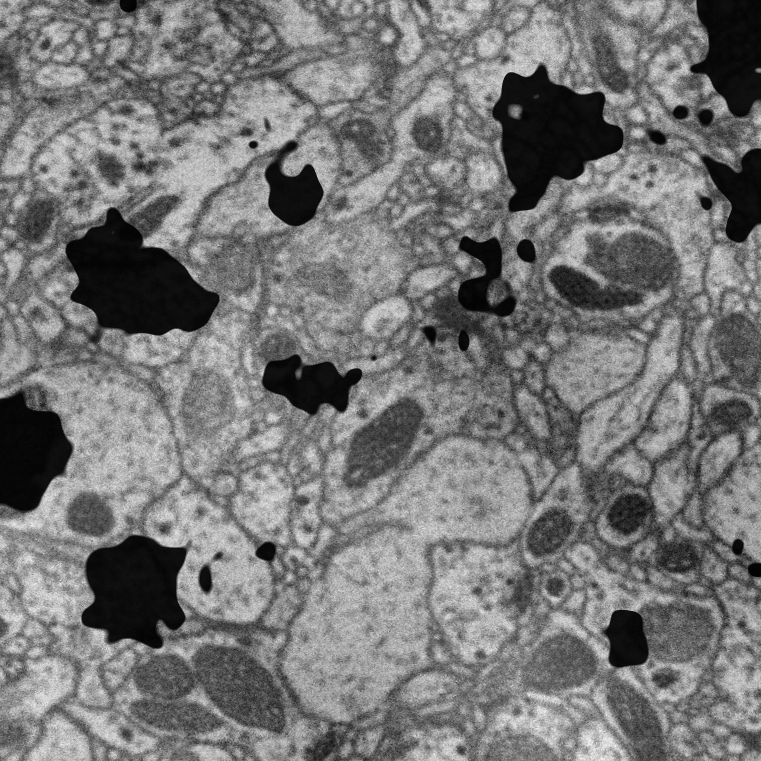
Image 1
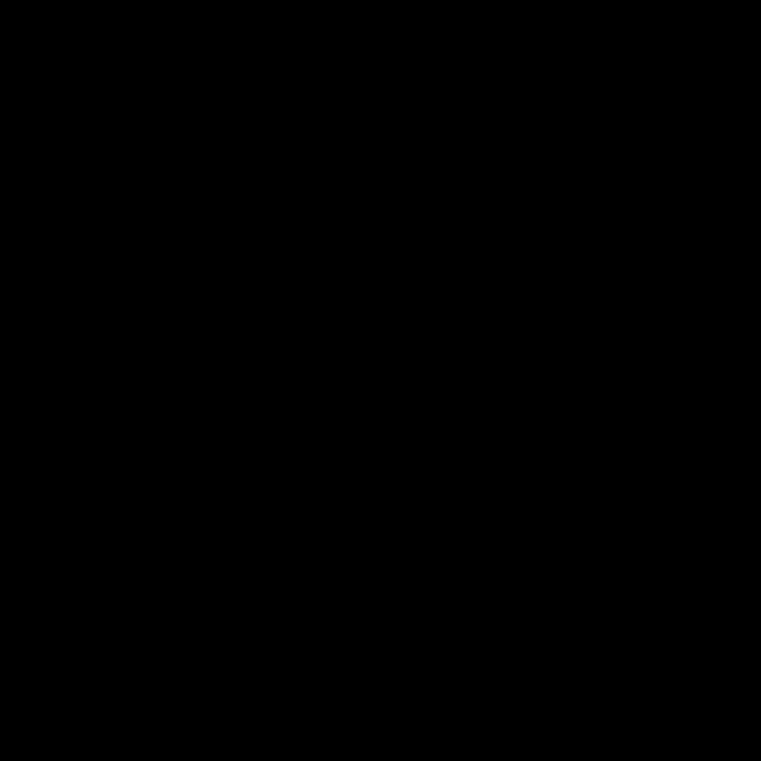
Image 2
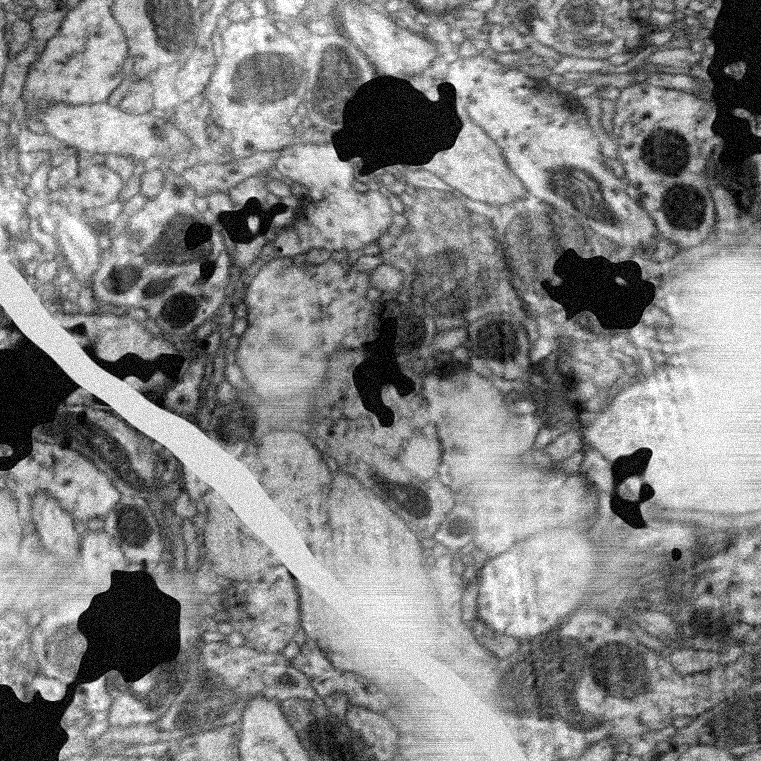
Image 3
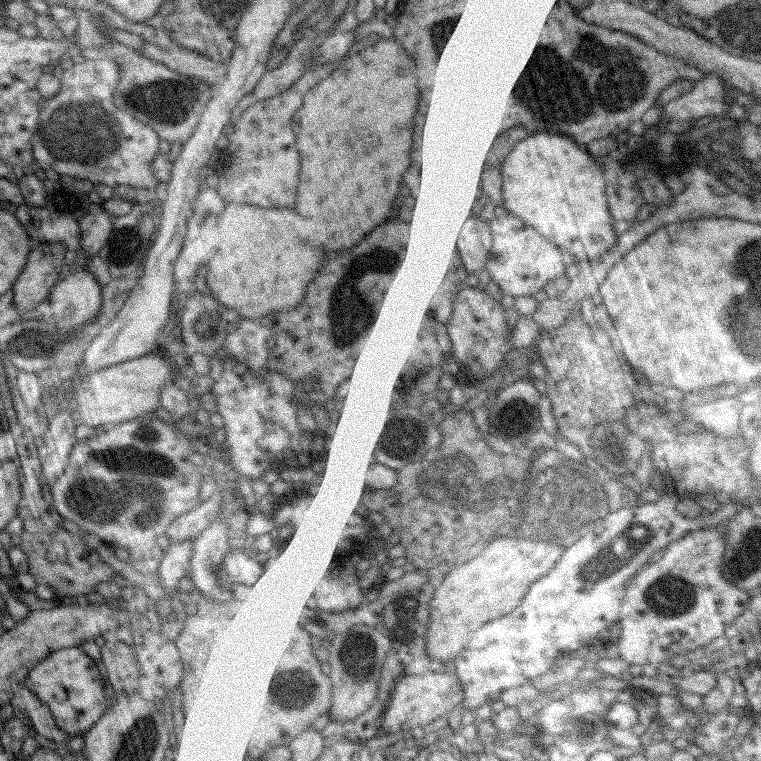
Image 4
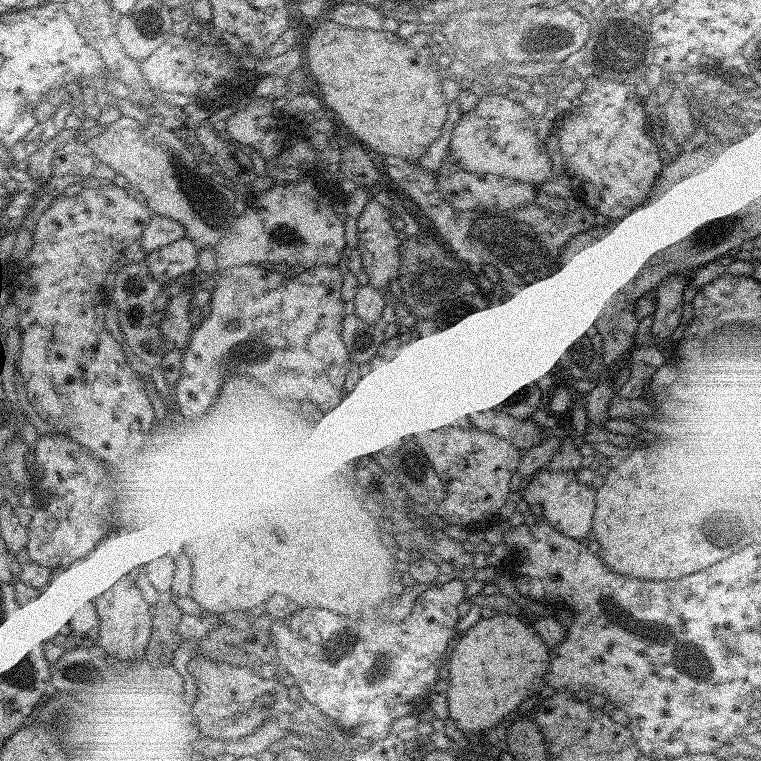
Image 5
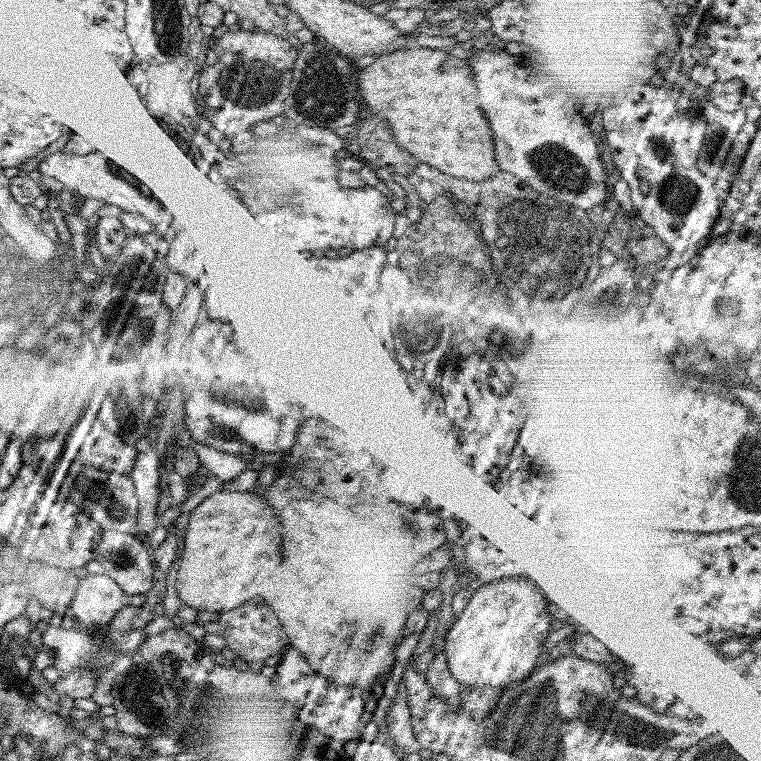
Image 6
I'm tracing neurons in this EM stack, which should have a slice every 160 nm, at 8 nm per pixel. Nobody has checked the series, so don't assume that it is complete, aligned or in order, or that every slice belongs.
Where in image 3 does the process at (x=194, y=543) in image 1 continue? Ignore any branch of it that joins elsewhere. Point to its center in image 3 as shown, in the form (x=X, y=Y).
(x=528, y=591)

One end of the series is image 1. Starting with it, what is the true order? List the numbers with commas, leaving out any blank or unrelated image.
1, 4, 3, 6, 5

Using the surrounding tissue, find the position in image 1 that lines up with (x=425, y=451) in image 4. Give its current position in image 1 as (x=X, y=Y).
(x=363, y=321)

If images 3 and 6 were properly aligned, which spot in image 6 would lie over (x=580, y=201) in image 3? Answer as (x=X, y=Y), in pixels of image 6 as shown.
(x=578, y=191)

